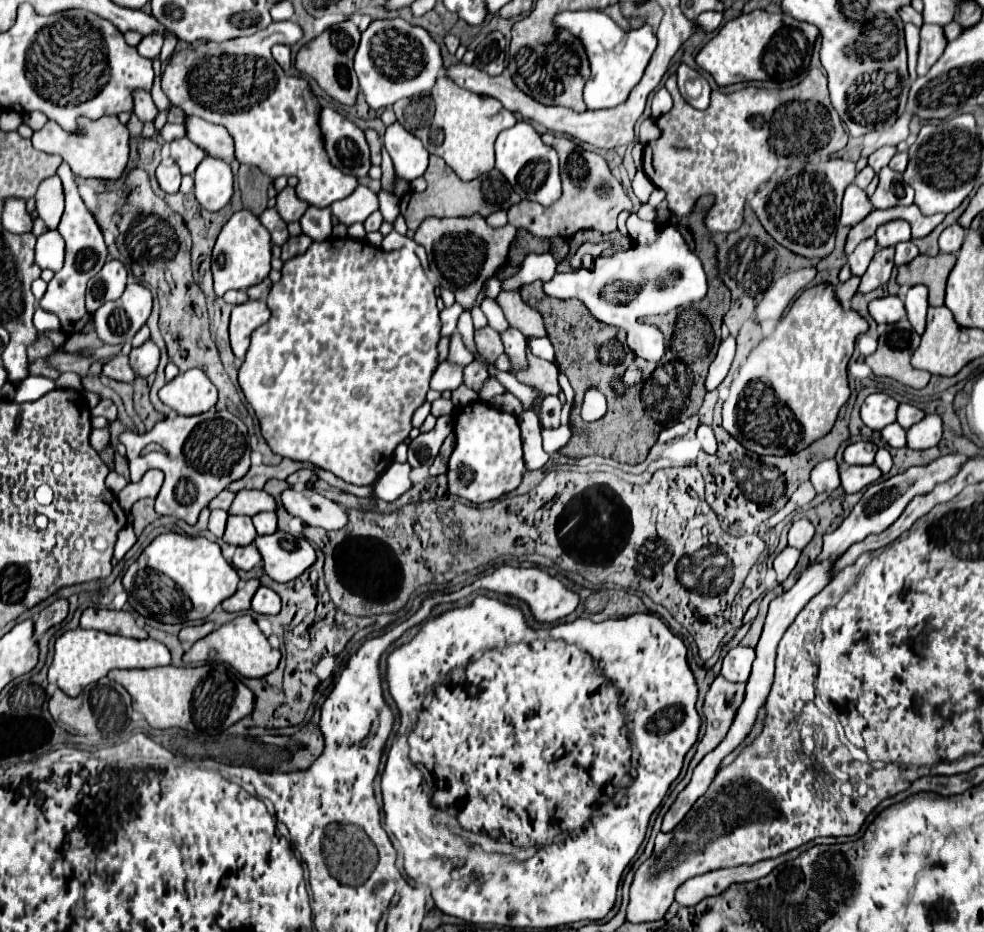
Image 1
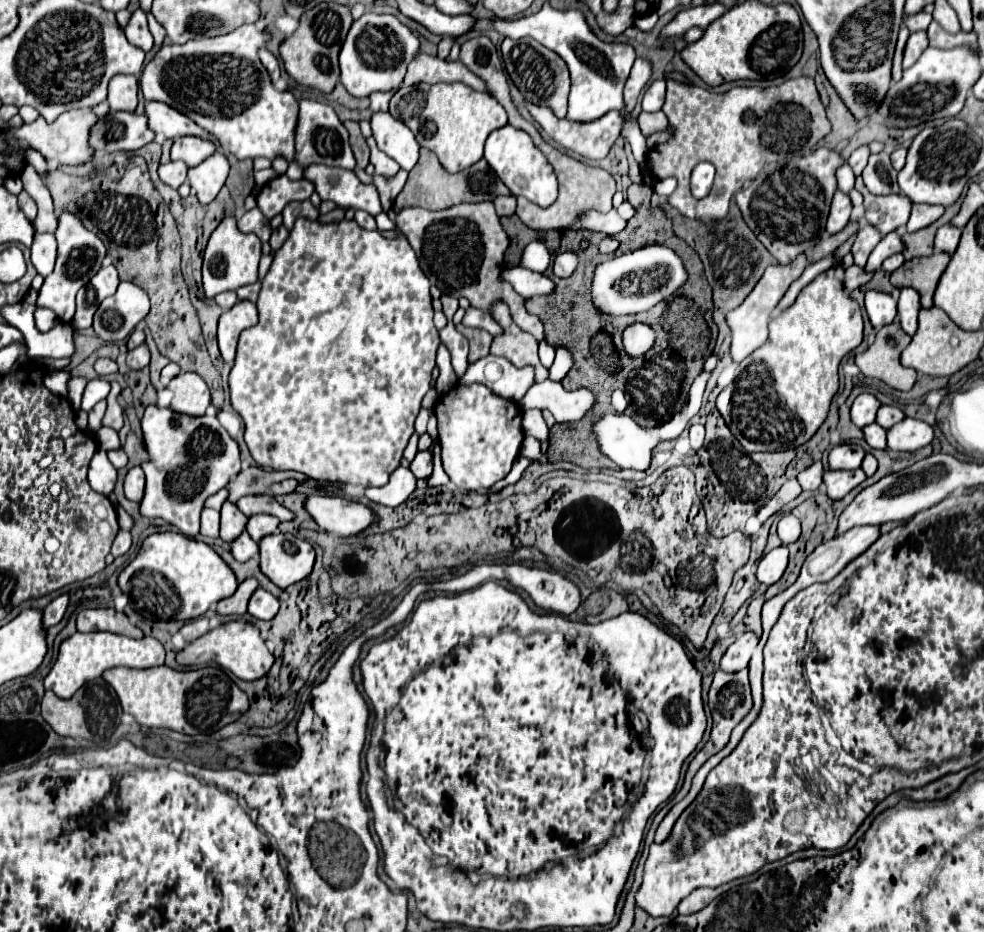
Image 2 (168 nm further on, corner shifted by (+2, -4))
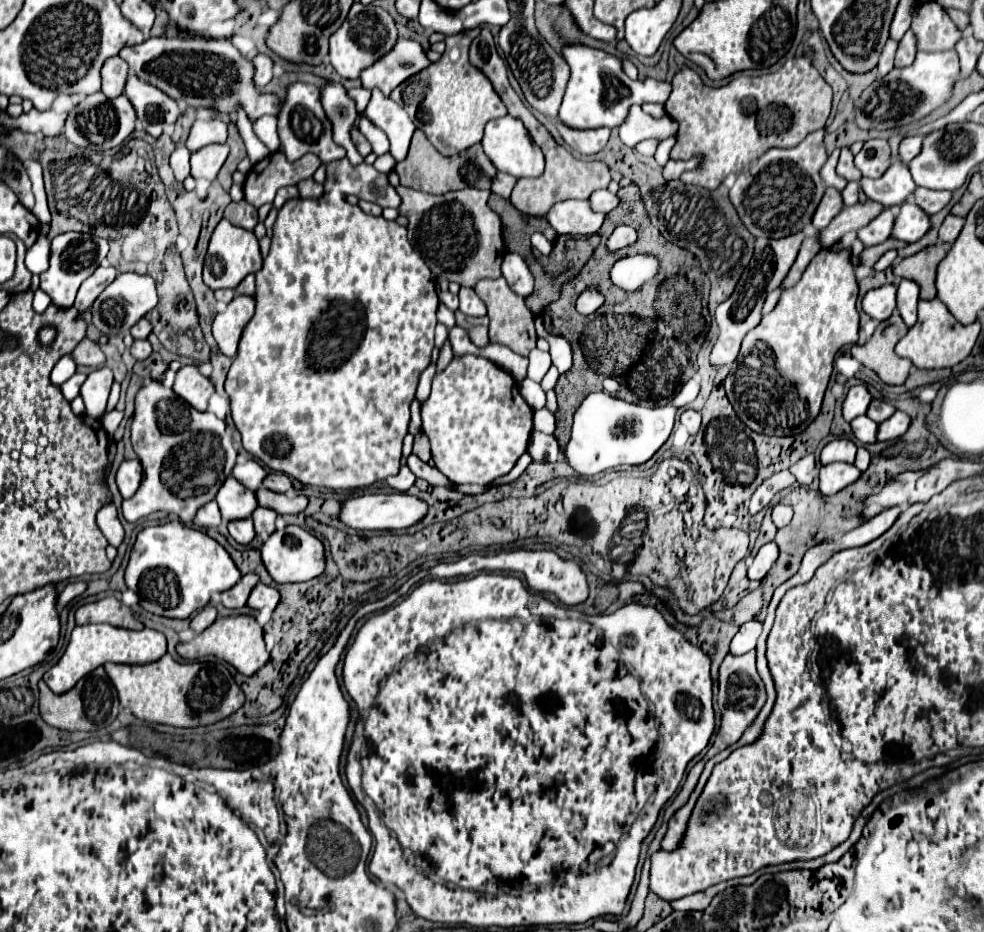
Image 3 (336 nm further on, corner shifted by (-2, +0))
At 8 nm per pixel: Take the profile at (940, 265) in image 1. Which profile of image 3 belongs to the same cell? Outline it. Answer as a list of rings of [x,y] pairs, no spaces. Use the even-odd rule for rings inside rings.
[[[934,244],[918,254],[904,258],[900,264],[894,266],[894,276],[914,280],[920,286],[920,298],[922,300],[932,300],[936,298],[936,268],[944,260],[944,256],[950,252],[950,244]]]

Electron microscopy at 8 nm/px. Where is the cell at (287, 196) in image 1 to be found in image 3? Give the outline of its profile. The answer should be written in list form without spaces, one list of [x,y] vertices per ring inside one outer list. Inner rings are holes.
[[[284,152],[270,154],[250,170],[244,186],[246,200],[256,208],[272,204],[280,188],[298,186],[298,182],[312,178],[320,164],[320,158],[314,154],[306,154],[296,162],[288,162]]]

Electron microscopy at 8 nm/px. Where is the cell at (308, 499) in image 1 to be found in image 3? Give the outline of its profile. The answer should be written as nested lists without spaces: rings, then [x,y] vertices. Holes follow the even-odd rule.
[[[364,494],[340,502],[340,520],[354,530],[402,530],[410,528],[426,514],[426,502],[410,494]]]

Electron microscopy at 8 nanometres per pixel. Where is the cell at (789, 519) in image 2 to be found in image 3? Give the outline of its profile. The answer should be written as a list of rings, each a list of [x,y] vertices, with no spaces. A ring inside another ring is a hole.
[[[776,504],[774,508],[772,508],[772,520],[774,520],[774,524],[778,526],[778,528],[784,528],[784,526],[788,526],[790,522],[792,522],[792,508],[790,506],[784,506],[784,504]]]

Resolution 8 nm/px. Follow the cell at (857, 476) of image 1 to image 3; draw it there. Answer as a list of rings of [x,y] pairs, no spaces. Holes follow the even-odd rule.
[[[828,464],[828,466],[820,466],[820,492],[824,496],[832,496],[836,492],[840,492],[842,488],[850,486],[852,482],[856,482],[860,478],[860,470],[856,470],[854,464]]]

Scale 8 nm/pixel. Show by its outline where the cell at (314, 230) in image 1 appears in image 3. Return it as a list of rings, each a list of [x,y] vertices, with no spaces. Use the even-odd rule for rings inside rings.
[[[286,186],[286,188],[282,188],[282,190],[276,194],[276,200],[274,200],[276,210],[280,210],[280,206],[282,206],[284,202],[288,202],[288,200],[292,200],[292,198],[298,198],[298,196],[300,196],[300,192],[298,192],[296,186]]]

